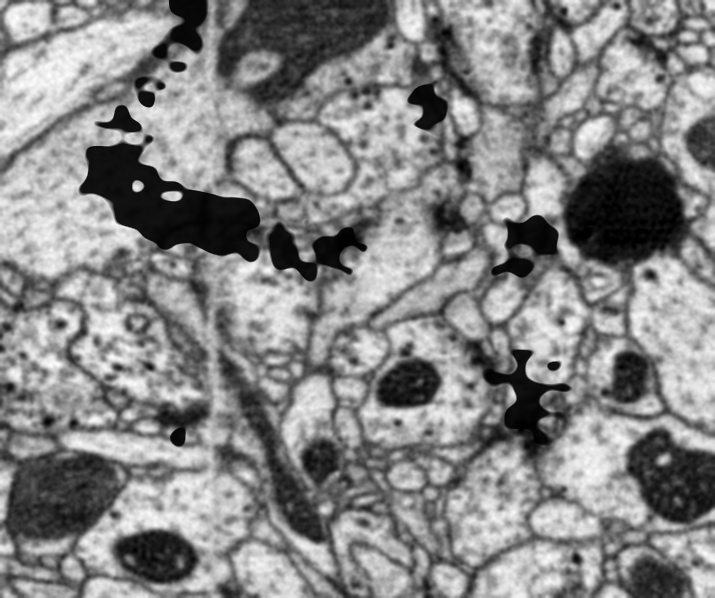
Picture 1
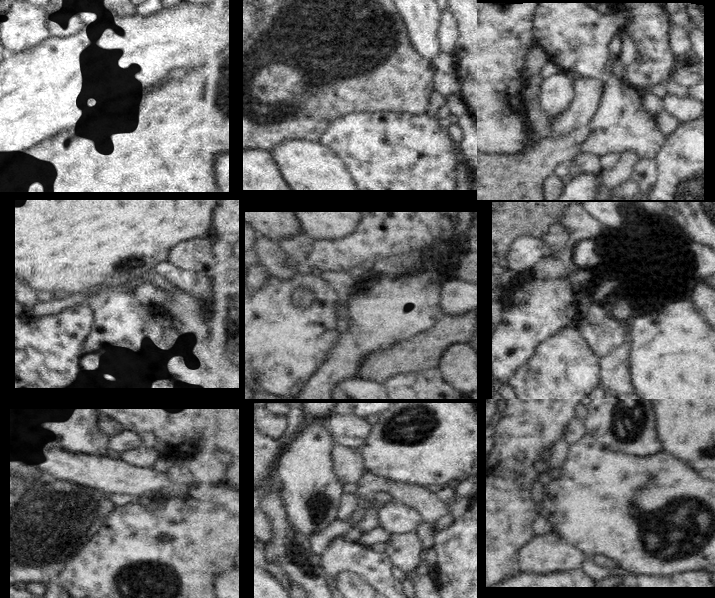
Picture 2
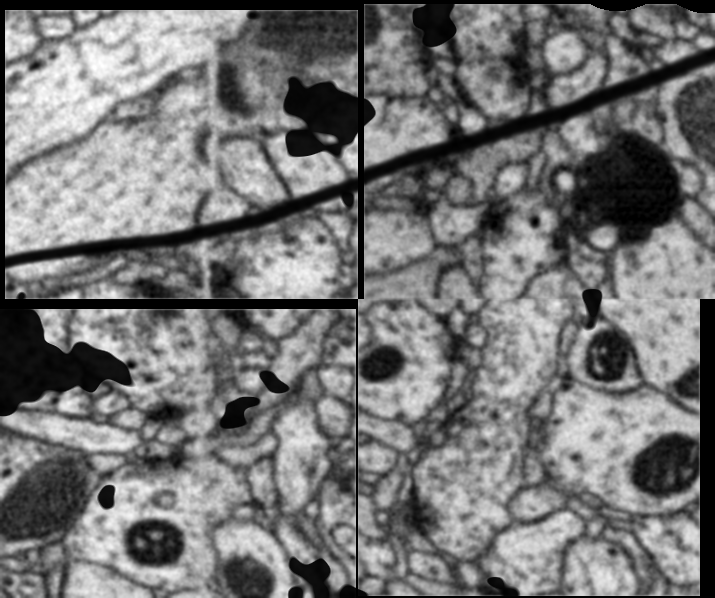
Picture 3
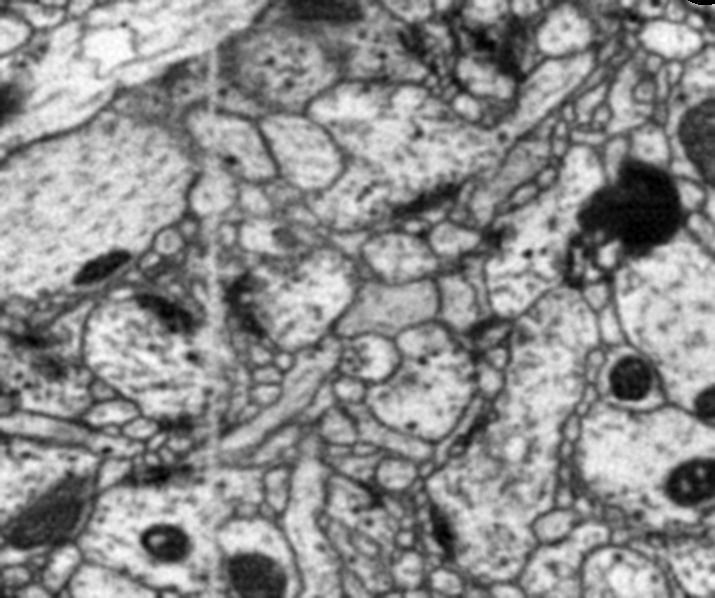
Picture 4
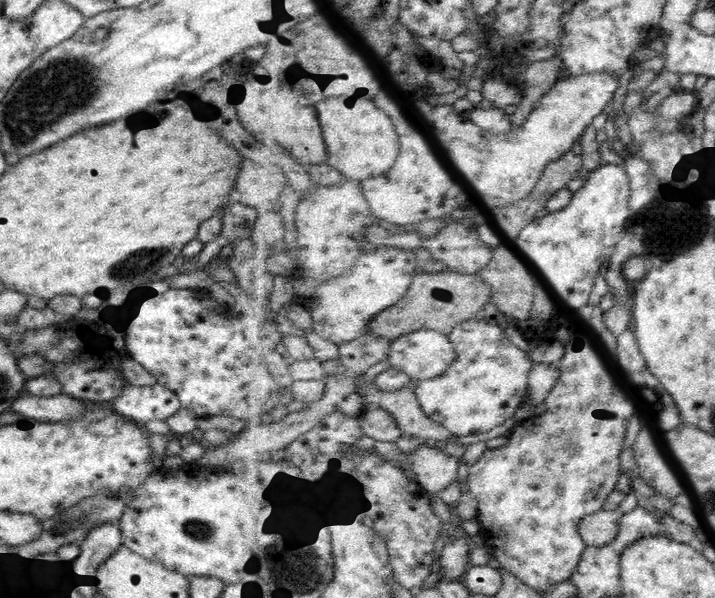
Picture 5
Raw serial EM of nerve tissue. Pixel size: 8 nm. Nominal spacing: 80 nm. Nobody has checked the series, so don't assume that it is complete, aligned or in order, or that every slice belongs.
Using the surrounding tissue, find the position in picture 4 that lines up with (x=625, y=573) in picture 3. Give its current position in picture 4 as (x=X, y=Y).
(x=648, y=589)

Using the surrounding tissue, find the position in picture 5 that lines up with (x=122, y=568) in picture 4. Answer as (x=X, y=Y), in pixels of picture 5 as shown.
(x=159, y=560)

